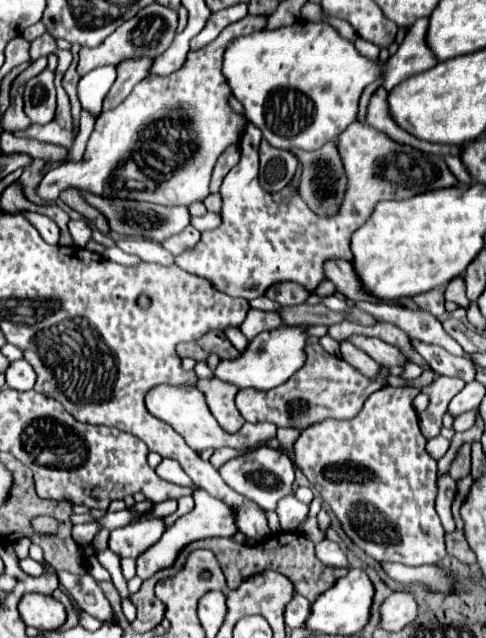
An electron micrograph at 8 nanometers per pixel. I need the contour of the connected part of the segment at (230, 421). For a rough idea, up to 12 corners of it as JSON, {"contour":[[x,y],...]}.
{"contour":[[209,356],[213,376],[201,378],[197,388],[227,434],[245,424],[235,408],[237,388],[215,376],[217,356]]}

